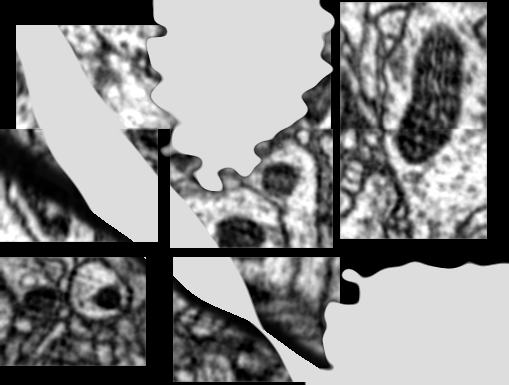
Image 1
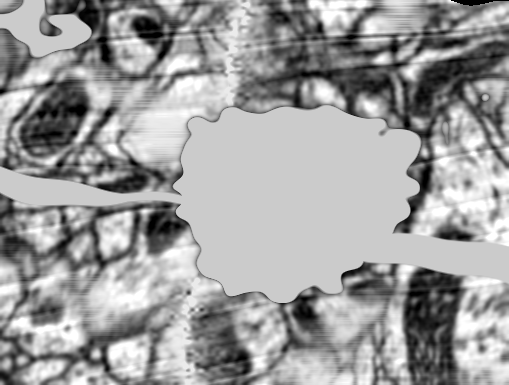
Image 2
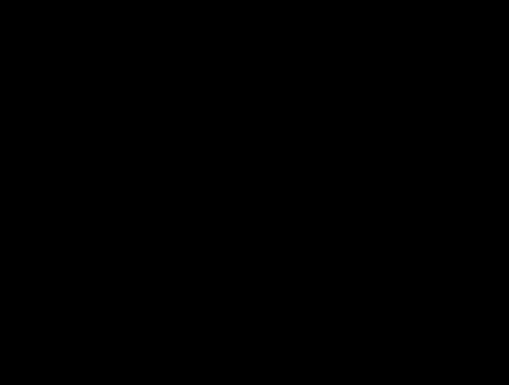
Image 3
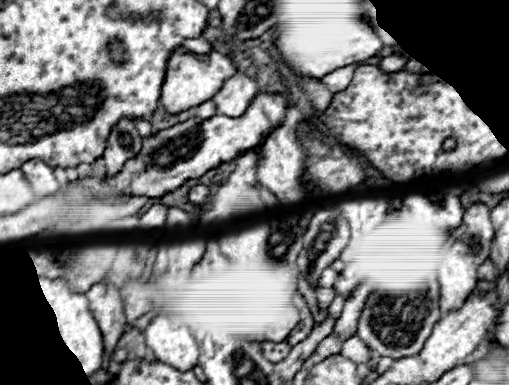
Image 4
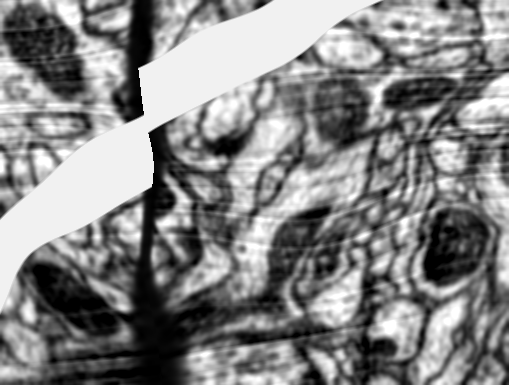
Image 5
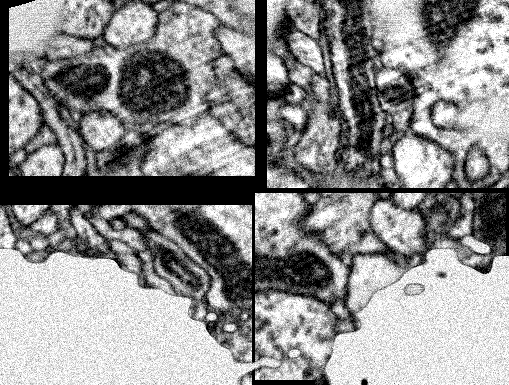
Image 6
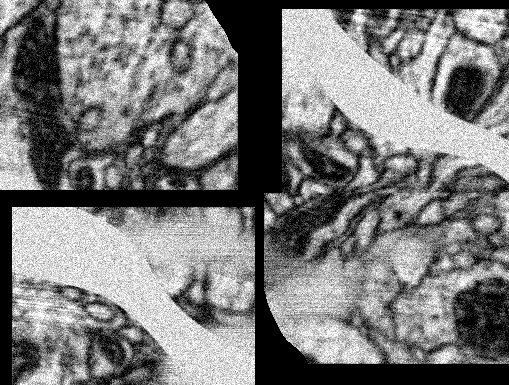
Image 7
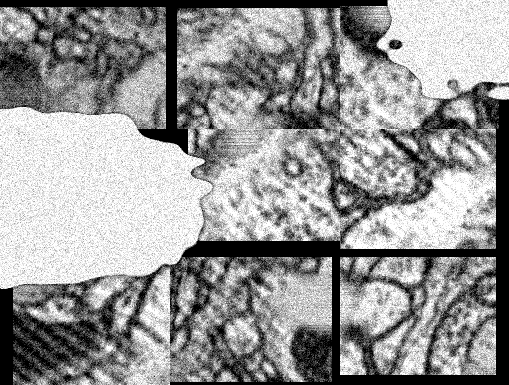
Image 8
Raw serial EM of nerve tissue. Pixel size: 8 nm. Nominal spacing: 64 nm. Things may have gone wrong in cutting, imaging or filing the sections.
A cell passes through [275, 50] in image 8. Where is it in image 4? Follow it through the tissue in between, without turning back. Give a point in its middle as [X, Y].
[354, 348]

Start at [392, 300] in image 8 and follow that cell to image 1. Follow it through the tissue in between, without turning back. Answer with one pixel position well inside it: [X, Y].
[98, 293]

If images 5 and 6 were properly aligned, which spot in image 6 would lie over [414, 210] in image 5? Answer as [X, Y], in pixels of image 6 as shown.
[89, 244]

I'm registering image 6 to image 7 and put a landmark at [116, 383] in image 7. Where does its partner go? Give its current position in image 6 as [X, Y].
[369, 78]

